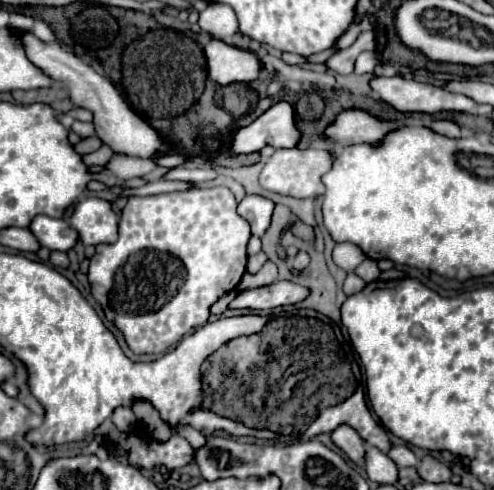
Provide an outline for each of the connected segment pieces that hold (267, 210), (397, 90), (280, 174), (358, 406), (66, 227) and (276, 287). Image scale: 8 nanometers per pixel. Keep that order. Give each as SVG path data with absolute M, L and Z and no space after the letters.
M246 194L238 204L238 214L248 220L254 236L262 236L266 232L266 228L270 226L272 210L274 210L272 200L266 200L264 196L254 196L254 194Z
M374 76L370 80L370 88L388 104L392 104L400 112L466 112L476 114L476 102L468 96L448 92L434 84L422 84L416 80L408 80L404 76Z
M316 148L276 150L268 158L260 174L260 184L270 192L278 192L292 198L318 198L324 194L324 184L320 182L320 178L330 170L330 166L332 166L332 158L326 150L316 150Z
M361 385L344 402L322 410L318 420L314 420L314 424L310 424L308 430L301 434L301 438L308 440L316 434L332 432L338 424L350 424L364 438L366 444L376 446L382 452L388 452L392 446L386 428L370 412L367 400L364 400L364 389Z
M44 214L32 220L30 230L38 238L38 242L50 250L70 252L78 242L78 232L66 220L50 218Z
M278 280L270 286L262 288L252 288L252 290L242 290L236 294L236 298L230 302L228 308L254 308L254 310L264 310L264 308L276 308L276 306L286 306L286 304L296 304L308 296L308 288Z

